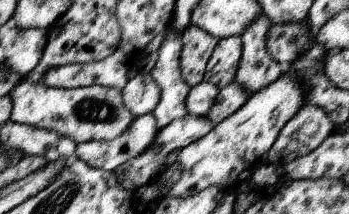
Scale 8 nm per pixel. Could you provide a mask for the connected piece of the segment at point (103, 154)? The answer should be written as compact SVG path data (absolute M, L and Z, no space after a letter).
M152 113L134 117L130 126L112 140L78 143L75 156L91 167L112 171L131 158L145 153L155 141L158 131Z

